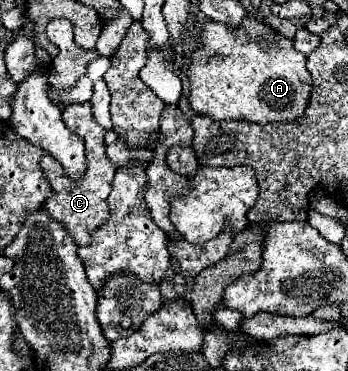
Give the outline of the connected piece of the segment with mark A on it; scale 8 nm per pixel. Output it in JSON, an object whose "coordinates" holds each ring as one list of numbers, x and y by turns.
{"coordinates":[[245,17,239,27,217,21,201,25,201,43,191,53,189,105,195,113,221,119,245,119,253,123,281,123,303,115,313,81,305,67,307,57,293,49,293,41,279,35,267,23]]}

